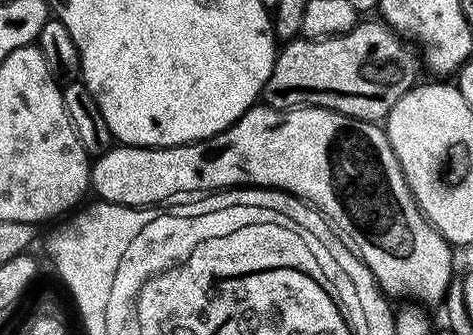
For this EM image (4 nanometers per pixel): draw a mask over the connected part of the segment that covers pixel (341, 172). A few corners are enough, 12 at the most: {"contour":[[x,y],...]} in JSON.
{"contour":[[257,104],[185,146],[116,144],[97,199],[233,188],[315,206],[393,299],[443,303],[453,247],[385,127]]}

